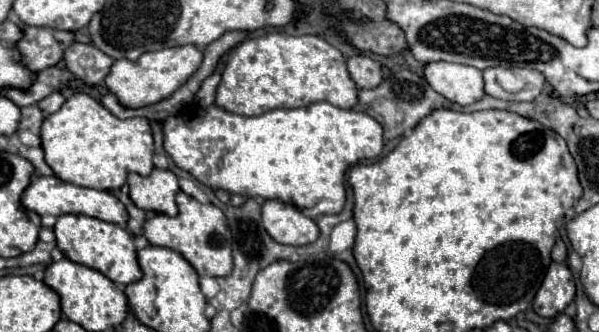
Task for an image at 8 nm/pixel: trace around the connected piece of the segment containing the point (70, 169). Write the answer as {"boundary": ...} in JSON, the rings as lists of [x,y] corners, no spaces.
{"boundary":[[[74,93],[64,105],[42,123],[42,149],[54,175],[66,183],[92,189],[120,189],[130,171],[150,175],[154,169],[154,141],[144,117],[118,119],[100,101],[86,93]]]}

